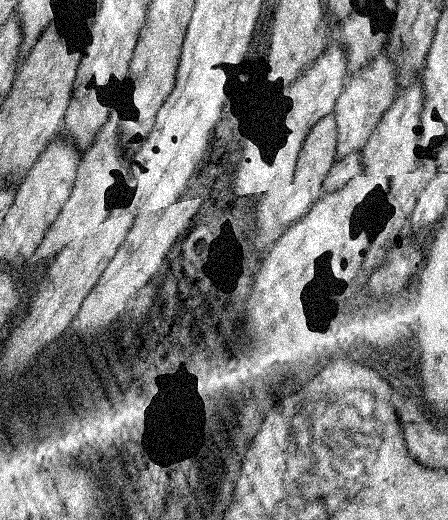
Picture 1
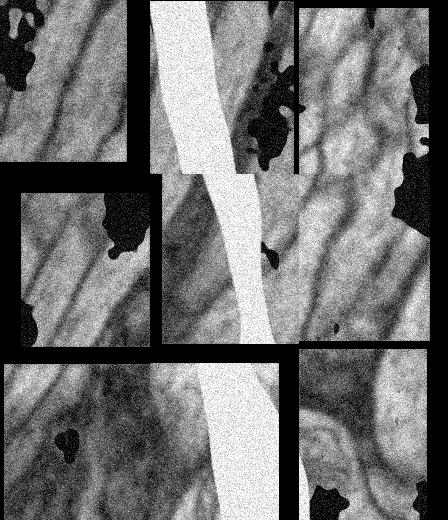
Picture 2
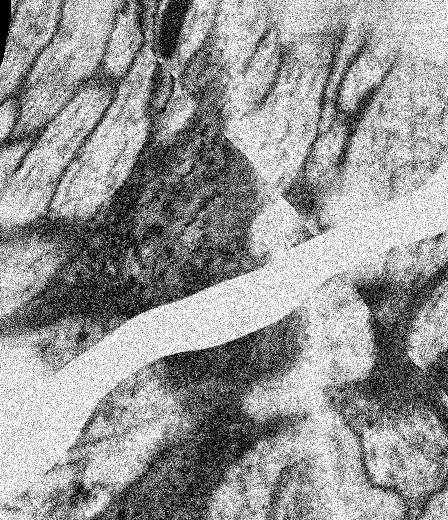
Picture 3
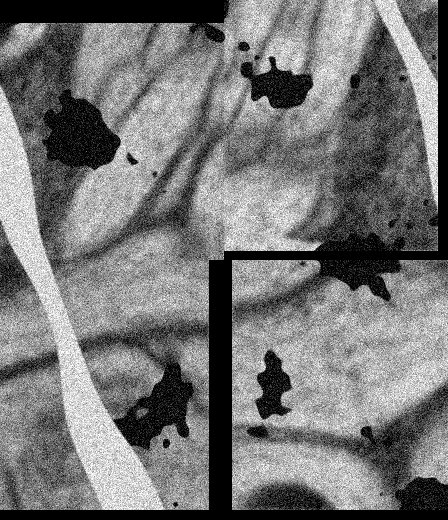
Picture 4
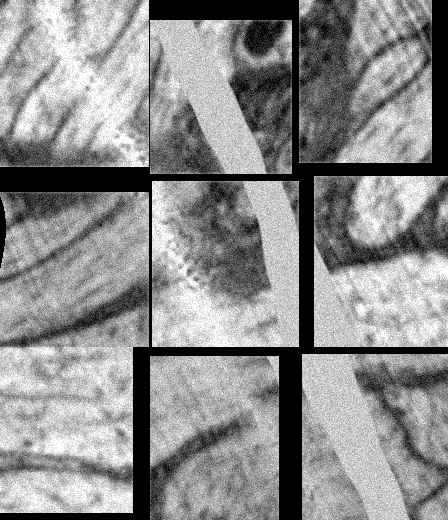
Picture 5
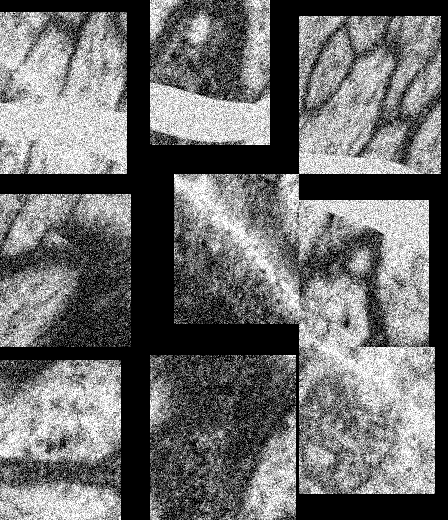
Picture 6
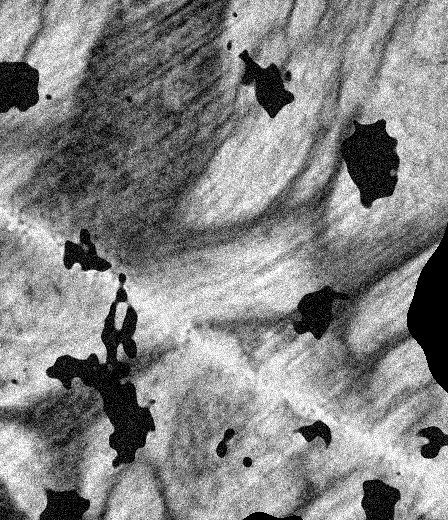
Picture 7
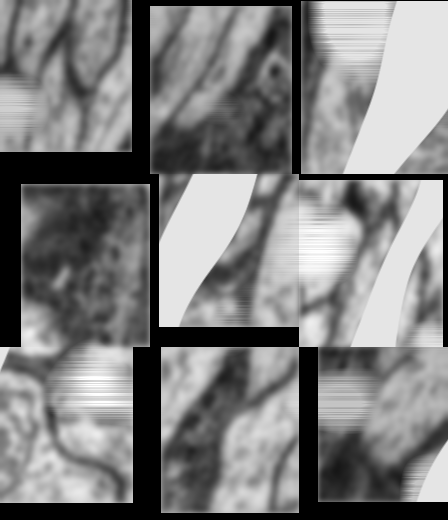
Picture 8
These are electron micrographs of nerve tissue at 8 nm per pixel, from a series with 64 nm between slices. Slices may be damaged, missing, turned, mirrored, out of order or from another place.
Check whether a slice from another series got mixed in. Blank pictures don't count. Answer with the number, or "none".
none

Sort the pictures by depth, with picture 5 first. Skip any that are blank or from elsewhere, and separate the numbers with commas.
5, 4, 7, 3, 6, 8, 1, 2

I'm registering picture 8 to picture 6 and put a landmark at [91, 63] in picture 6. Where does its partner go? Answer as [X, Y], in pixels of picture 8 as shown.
[56, 97]

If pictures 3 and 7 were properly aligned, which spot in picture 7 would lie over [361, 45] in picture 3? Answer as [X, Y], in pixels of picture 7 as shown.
[349, 66]

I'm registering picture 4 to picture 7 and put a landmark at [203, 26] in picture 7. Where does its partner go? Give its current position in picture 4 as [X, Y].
[45, 84]

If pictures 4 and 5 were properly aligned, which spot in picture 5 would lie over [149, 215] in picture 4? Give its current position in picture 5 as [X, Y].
[420, 241]

